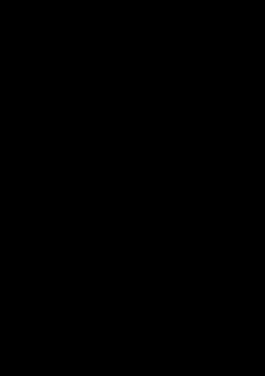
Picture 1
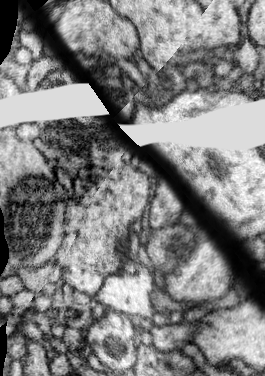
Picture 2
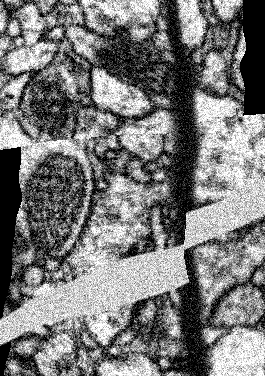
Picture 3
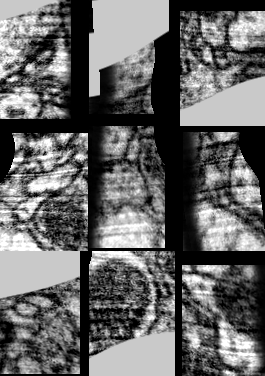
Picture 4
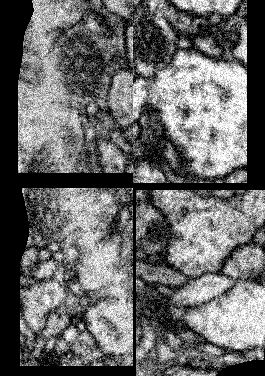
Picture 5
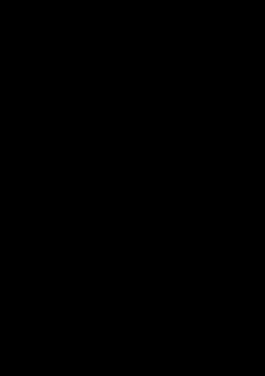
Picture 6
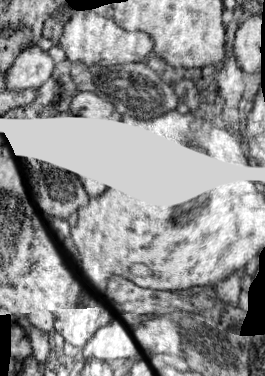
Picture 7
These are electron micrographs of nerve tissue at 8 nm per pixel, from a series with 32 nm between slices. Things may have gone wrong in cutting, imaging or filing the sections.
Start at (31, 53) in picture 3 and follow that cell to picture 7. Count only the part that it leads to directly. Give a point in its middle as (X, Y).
(33, 70)

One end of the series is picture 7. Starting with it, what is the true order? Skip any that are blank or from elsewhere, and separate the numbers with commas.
7, 2, 4, 3, 5

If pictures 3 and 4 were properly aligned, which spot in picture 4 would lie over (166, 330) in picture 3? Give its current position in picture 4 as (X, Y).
(55, 72)

